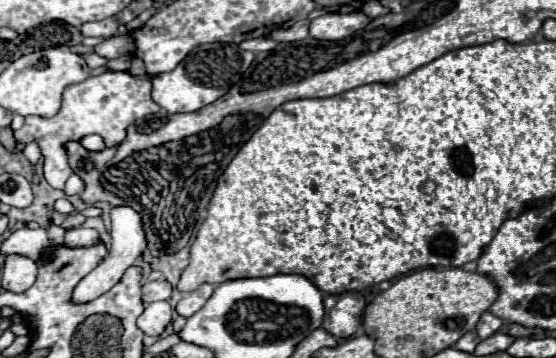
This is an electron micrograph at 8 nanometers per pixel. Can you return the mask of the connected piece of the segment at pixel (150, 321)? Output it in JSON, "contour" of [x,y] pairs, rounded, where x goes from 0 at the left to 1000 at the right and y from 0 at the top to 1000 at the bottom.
{"contour":[[[281,841],[263,852],[259,874],[248,885],[248,913],[270,941],[288,941],[295,919],[309,902],[309,858],[302,841]]]}

